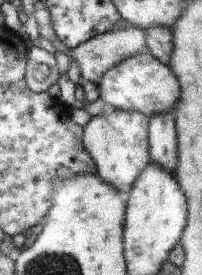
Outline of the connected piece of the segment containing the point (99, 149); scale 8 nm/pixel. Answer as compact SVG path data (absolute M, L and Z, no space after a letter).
M105 107L103 114L91 117L84 126L84 147L96 163L97 174L121 192L131 191L133 183L152 162L148 142L149 119L142 112Z

